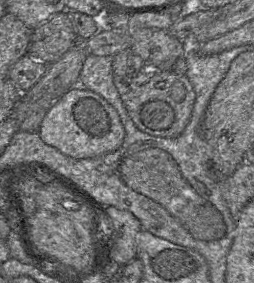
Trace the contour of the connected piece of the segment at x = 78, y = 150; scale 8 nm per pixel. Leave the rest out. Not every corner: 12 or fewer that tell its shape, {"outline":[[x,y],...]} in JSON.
{"outline":[[80,85],[47,111],[38,134],[61,153],[117,150],[117,111]]}

